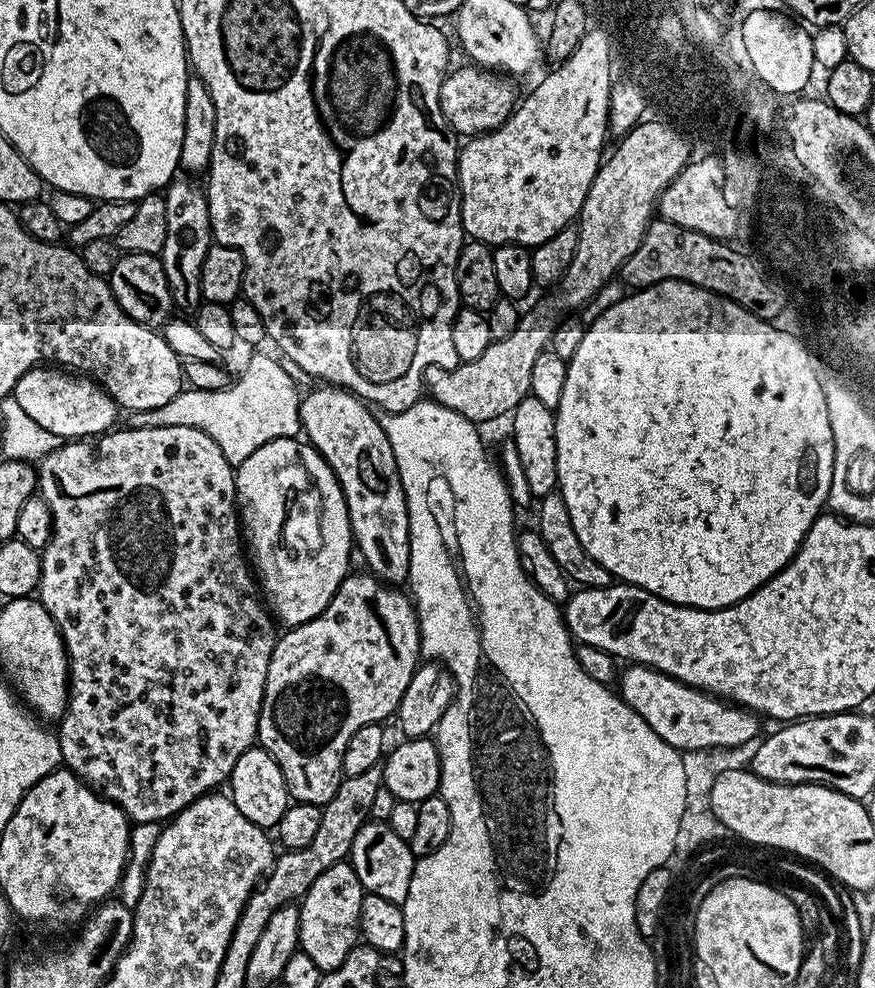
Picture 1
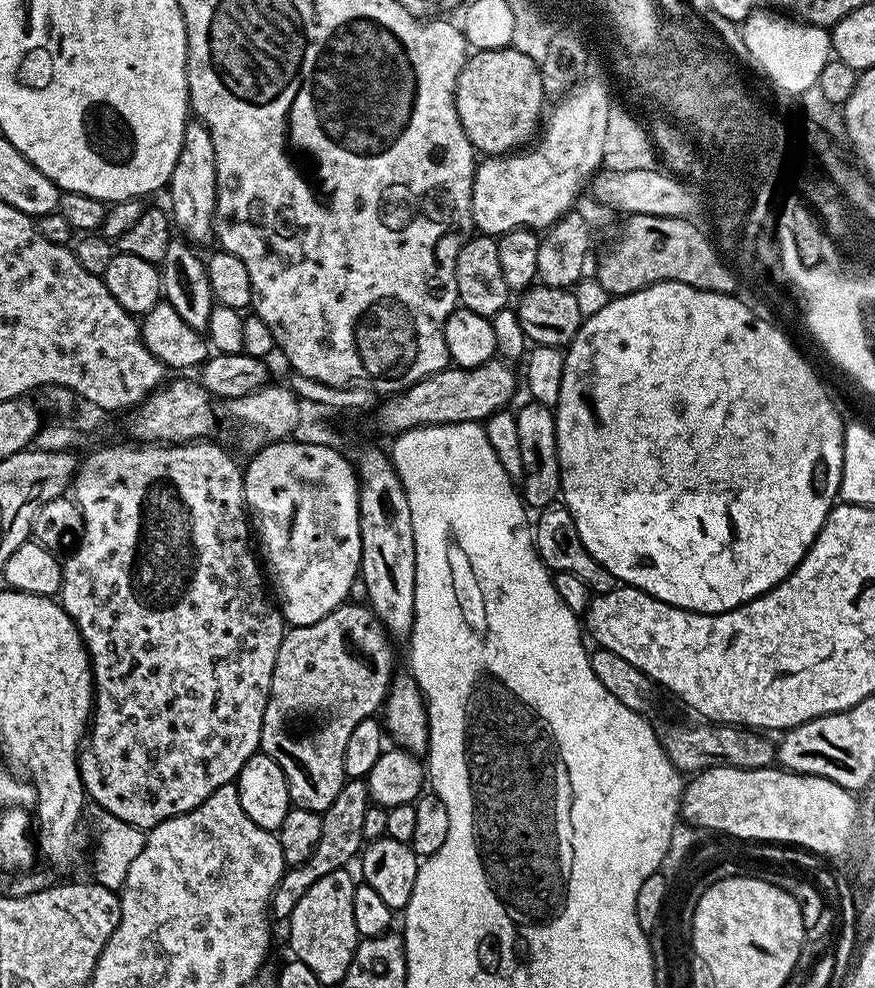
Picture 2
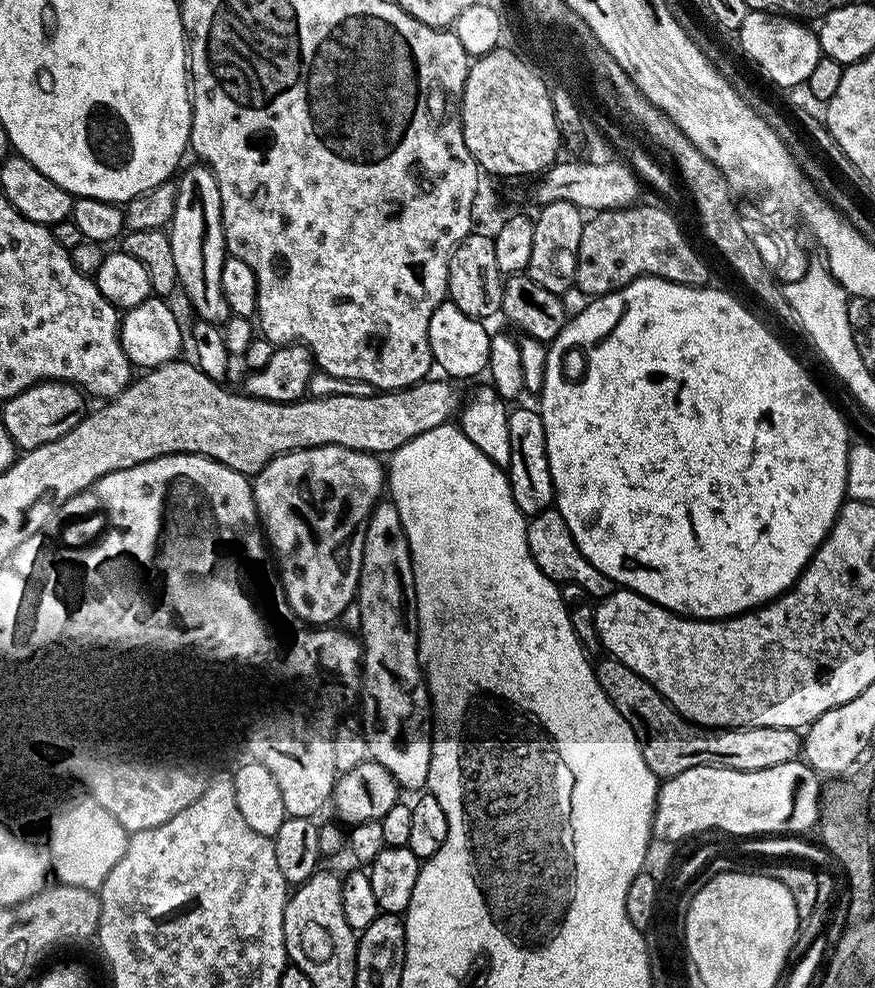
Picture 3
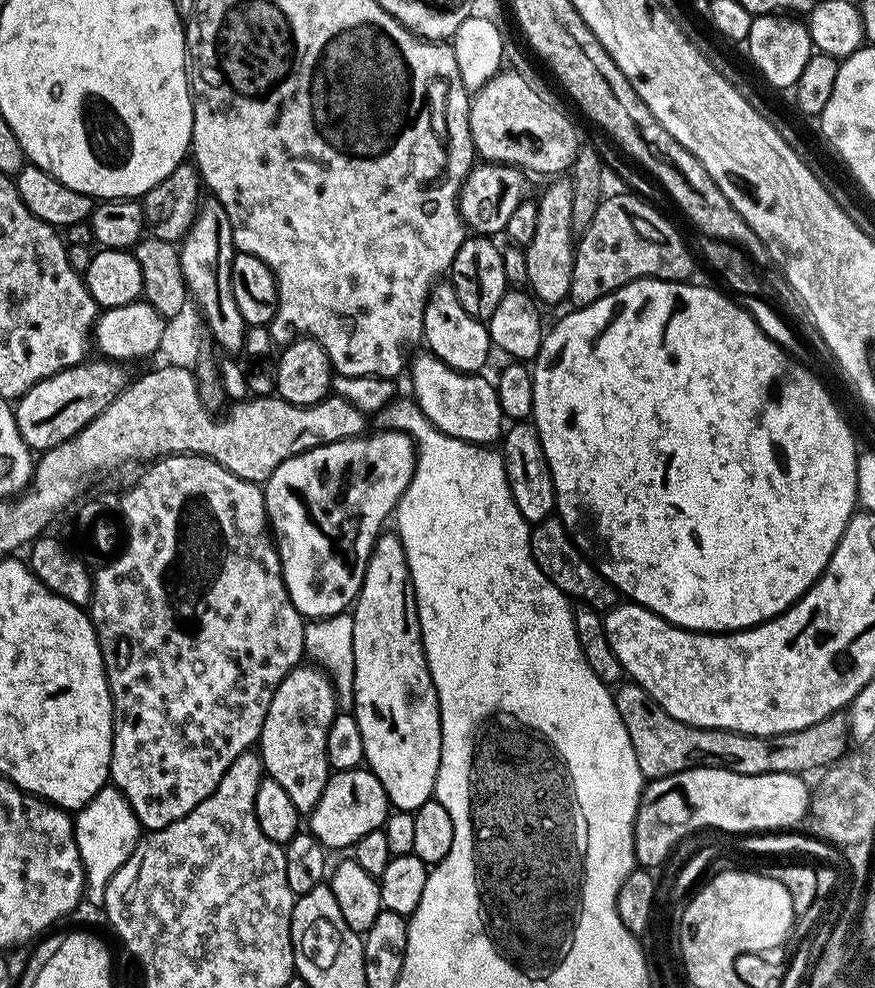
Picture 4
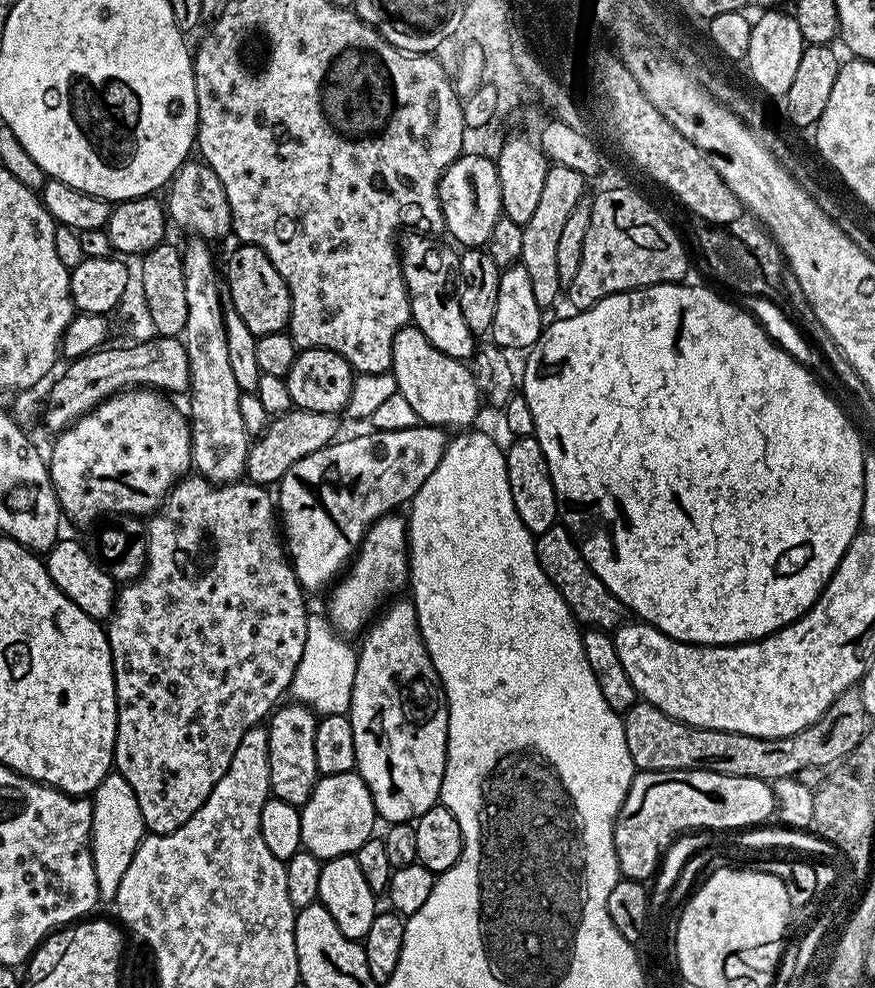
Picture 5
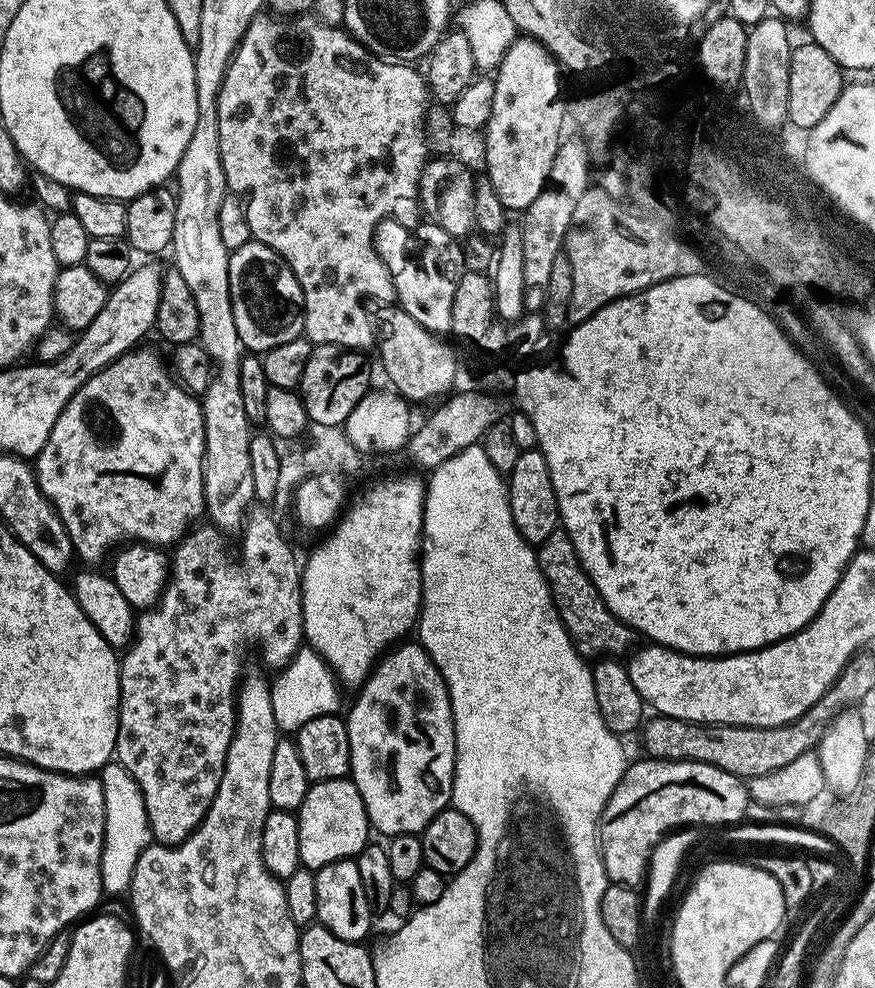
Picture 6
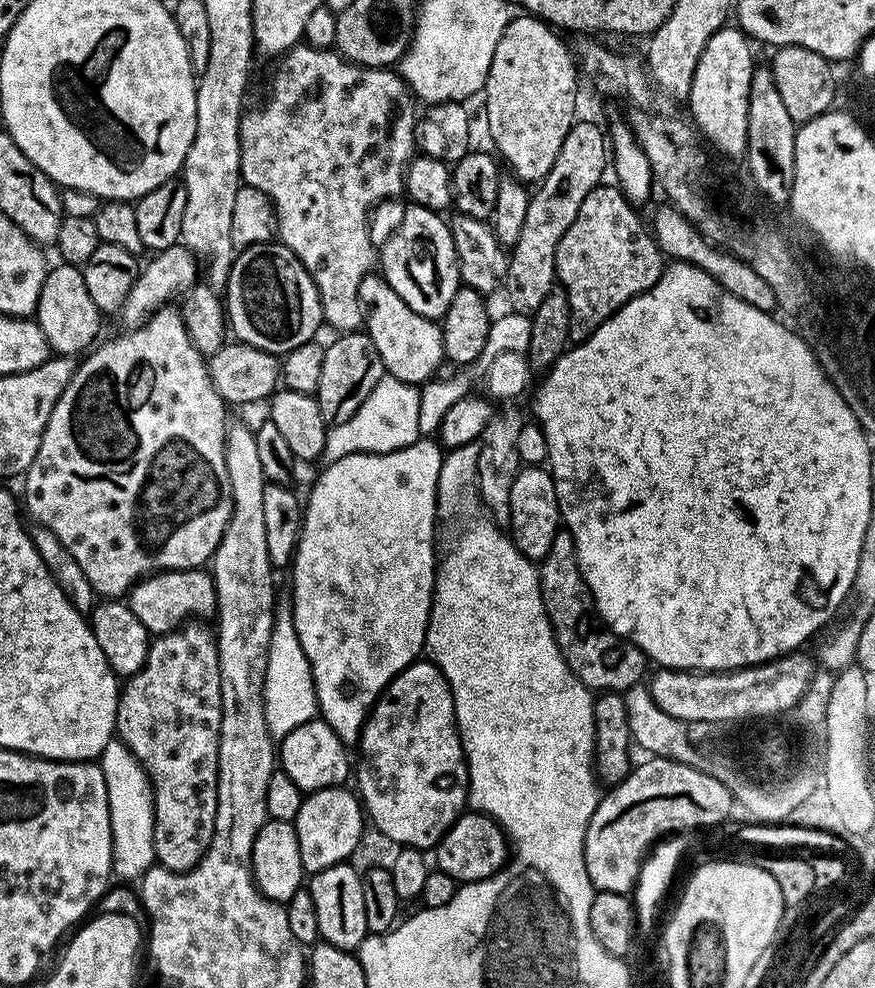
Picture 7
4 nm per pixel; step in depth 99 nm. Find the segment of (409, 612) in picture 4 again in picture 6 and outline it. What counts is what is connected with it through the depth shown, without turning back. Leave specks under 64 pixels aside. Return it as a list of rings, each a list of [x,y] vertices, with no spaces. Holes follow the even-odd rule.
[[[401,642],[376,661],[368,681],[355,693],[356,701],[346,715],[350,738],[350,778],[362,794],[368,823],[385,838],[417,835],[438,813],[452,803],[456,769],[456,735],[448,684],[419,642]]]

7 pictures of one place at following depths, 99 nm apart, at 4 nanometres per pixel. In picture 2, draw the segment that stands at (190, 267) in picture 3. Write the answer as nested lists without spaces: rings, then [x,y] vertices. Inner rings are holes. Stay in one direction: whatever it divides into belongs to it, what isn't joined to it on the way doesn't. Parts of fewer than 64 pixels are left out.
[[[190,120],[184,125],[182,150],[178,154],[178,162],[175,163],[174,170],[168,183],[170,190],[170,216],[173,223],[180,229],[184,228],[183,235],[194,244],[196,242],[206,242],[214,234],[215,215],[217,202],[217,164],[214,157],[213,138],[210,137],[209,130],[199,120]]]

